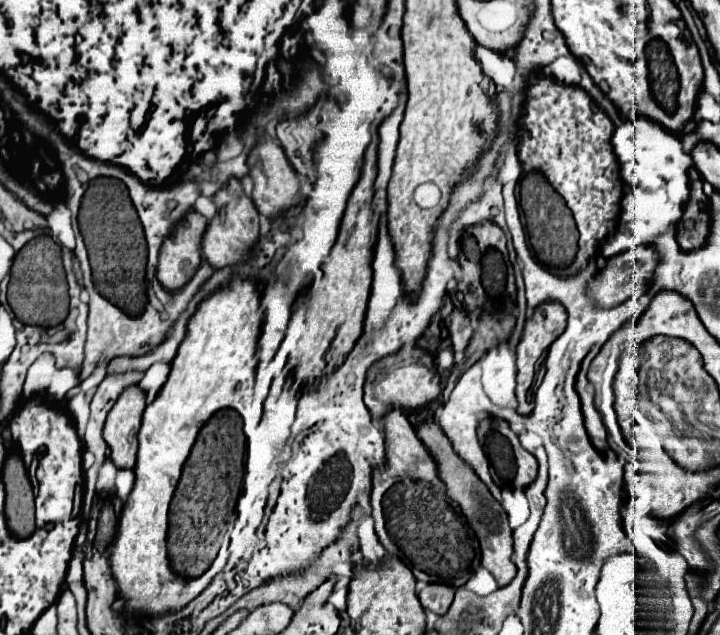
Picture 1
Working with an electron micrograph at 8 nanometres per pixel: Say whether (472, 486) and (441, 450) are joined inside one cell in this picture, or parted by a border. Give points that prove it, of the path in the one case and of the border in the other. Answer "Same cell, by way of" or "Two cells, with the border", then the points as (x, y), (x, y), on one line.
Same cell, by way of (451, 473)

